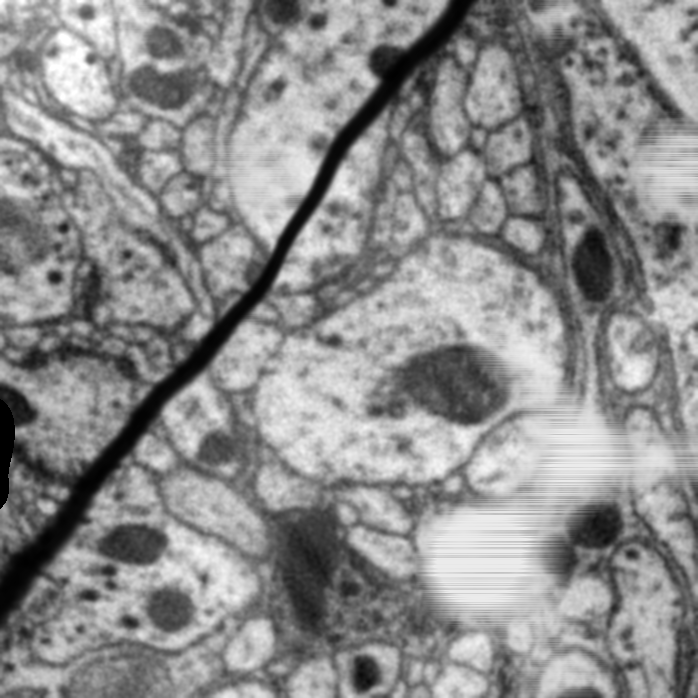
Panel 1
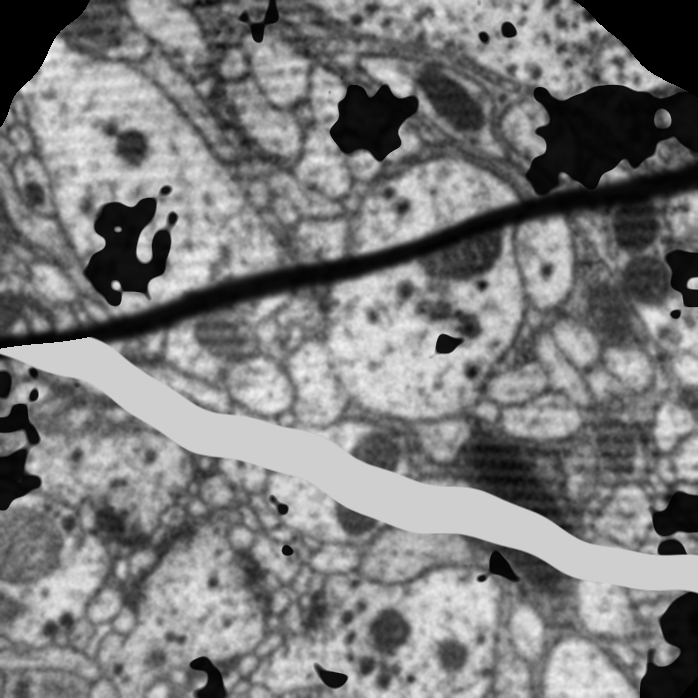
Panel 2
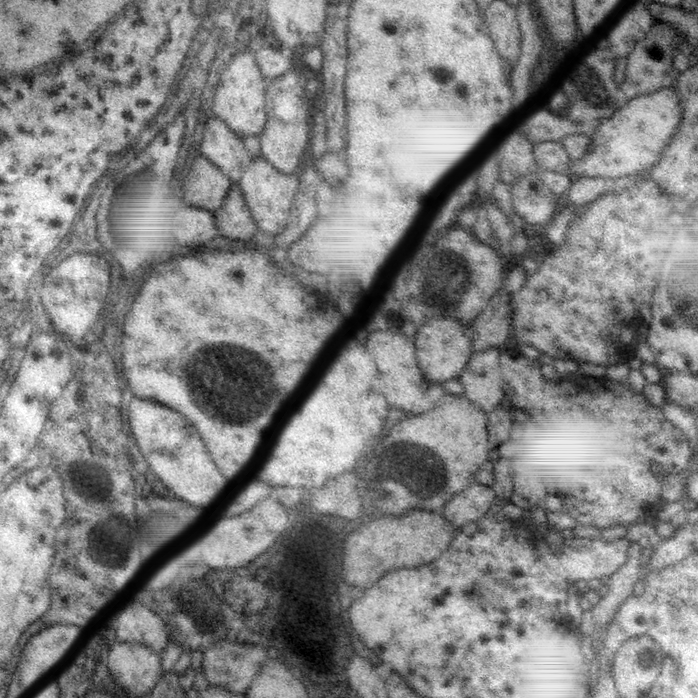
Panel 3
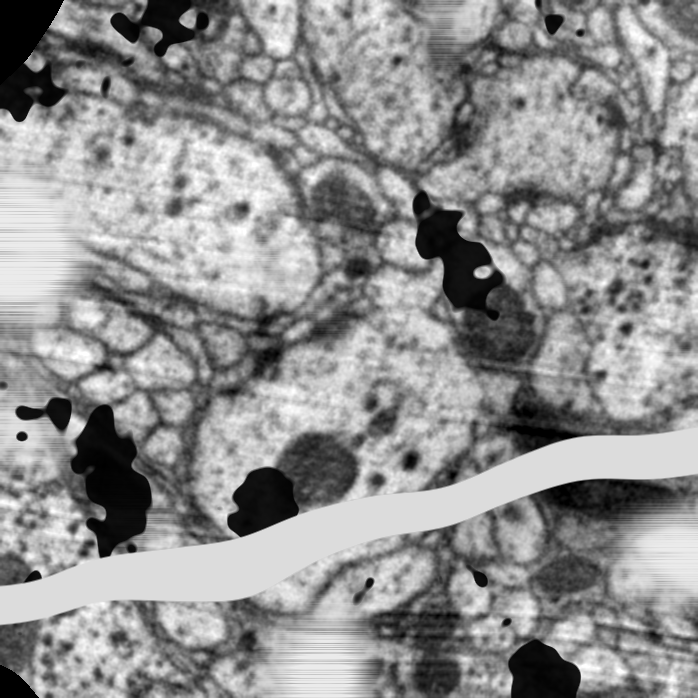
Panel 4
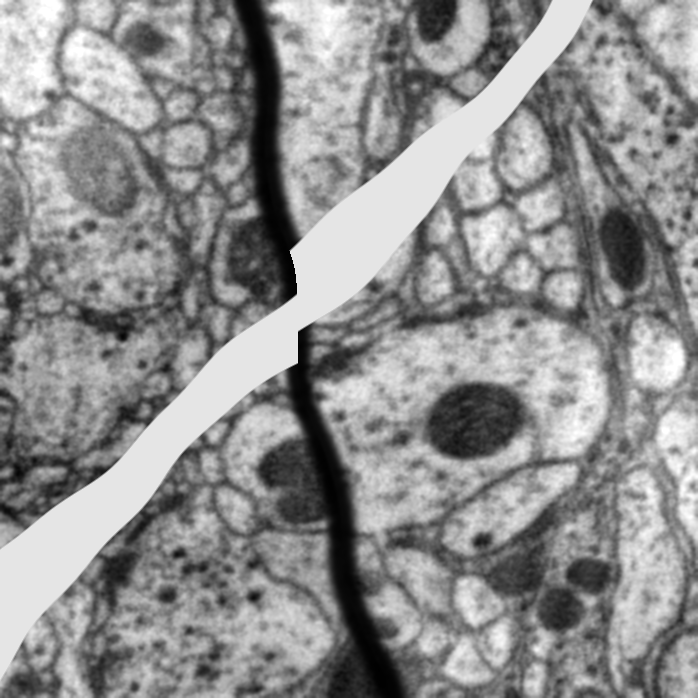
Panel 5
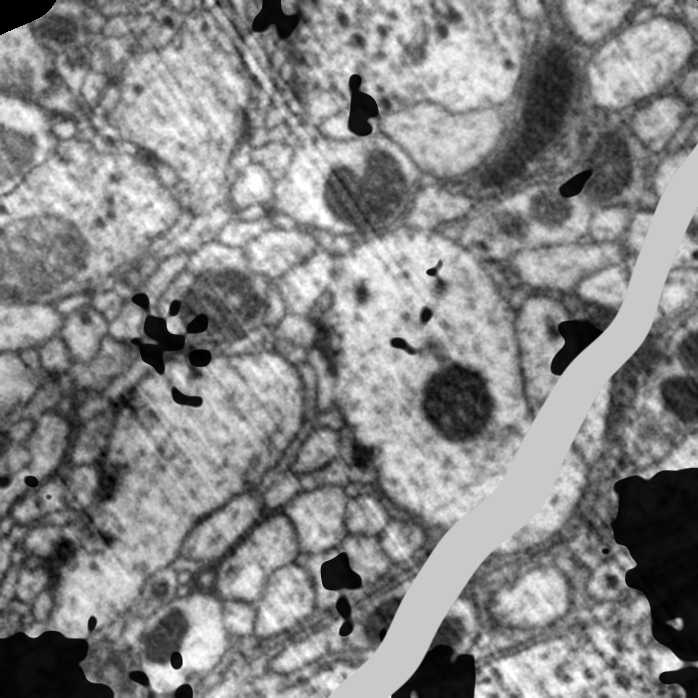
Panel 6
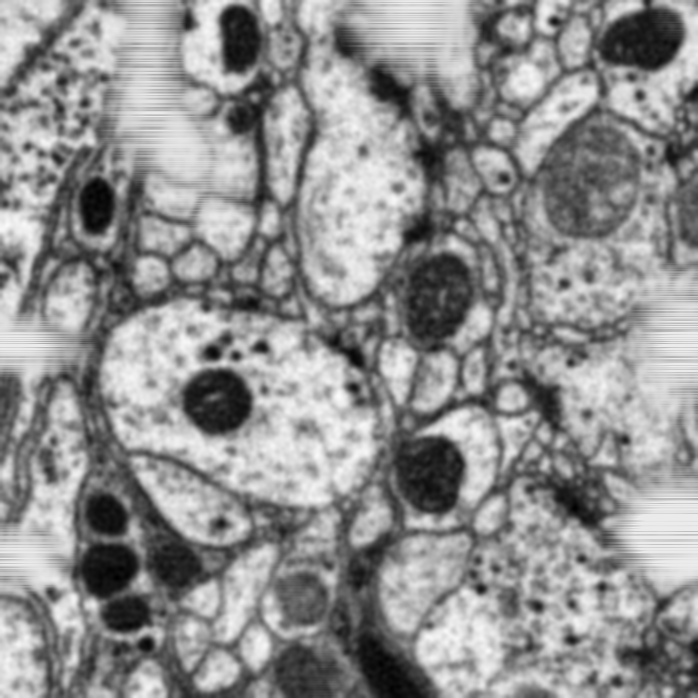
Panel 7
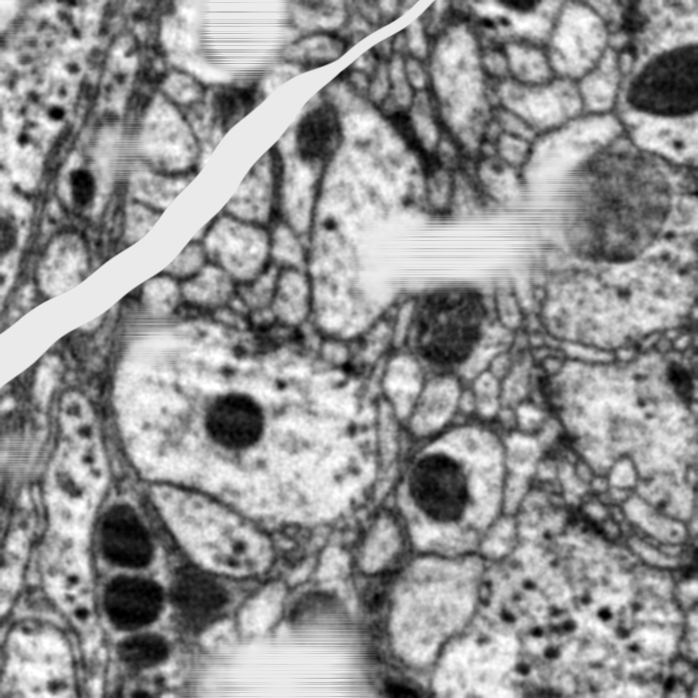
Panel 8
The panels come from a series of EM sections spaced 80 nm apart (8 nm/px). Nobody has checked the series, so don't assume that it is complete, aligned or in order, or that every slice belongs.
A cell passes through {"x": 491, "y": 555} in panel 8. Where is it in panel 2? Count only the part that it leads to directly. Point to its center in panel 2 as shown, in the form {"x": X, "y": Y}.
{"x": 331, "y": 558}

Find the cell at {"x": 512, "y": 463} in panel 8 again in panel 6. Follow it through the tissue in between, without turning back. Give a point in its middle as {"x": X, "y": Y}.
{"x": 273, "y": 156}

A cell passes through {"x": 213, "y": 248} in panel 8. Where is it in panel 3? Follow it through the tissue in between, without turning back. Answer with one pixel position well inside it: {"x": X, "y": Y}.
{"x": 269, "y": 192}

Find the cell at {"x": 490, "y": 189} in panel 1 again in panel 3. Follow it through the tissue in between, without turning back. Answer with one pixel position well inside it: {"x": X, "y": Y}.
{"x": 234, "y": 221}

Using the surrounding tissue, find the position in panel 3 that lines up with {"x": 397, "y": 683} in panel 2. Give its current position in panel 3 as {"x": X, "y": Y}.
{"x": 507, "y": 635}

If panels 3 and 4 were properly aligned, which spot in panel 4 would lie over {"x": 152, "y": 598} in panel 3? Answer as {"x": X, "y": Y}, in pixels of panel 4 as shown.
{"x": 533, "y": 617}

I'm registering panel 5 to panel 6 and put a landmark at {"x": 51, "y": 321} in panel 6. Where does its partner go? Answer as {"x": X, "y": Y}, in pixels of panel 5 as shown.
{"x": 161, "y": 128}

